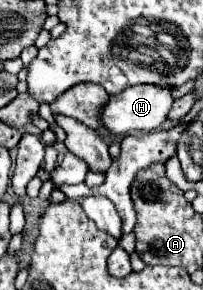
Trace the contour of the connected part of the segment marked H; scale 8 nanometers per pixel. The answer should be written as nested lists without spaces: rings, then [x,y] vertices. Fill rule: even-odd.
[[[134,85],[134,87],[126,87],[120,95],[112,95],[110,97],[110,101],[106,103],[106,107],[102,111],[102,121],[110,129],[112,135],[128,135],[128,133],[134,133],[134,131],[156,131],[166,121],[168,111],[172,109],[174,101],[176,101],[176,97],[172,95],[172,87],[154,87],[154,85]]]

